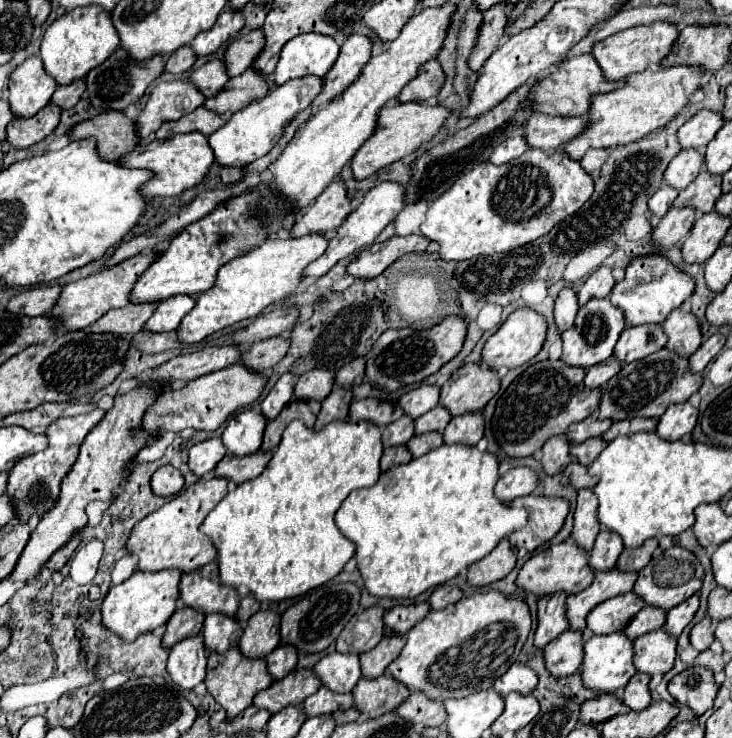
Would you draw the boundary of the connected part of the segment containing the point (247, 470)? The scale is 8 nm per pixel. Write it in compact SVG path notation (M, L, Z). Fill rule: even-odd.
M255 452L253 456L243 456L243 458L235 458L235 456L225 456L217 466L215 466L215 476L217 478L227 478L231 482L235 482L237 486L257 478L263 468L267 466L267 460L271 460L271 454L263 454L263 452Z

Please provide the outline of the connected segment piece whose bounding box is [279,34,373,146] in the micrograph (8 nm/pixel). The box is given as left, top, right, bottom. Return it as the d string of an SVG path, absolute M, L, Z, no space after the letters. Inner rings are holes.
M353 34L353 36L347 38L347 42L341 46L337 62L325 74L325 88L323 88L323 92L317 96L317 100L305 112L297 114L297 118L289 124L285 136L281 138L279 146L285 146L293 138L295 130L303 122L307 122L307 118L315 112L315 108L321 108L323 104L333 100L337 94L345 92L345 88L349 88L349 84L353 84L353 80L357 80L357 76L361 76L365 64L371 60L371 48L373 48L373 42L371 42L369 36Z

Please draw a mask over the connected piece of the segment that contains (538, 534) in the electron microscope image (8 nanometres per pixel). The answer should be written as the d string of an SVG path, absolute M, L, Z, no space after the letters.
M529 494L516 498L509 505L520 506L515 501L521 499L521 507L529 510L529 520L527 526L523 526L517 534L509 536L511 546L515 548L527 548L533 552L539 548L543 542L551 540L563 526L567 512L569 512L569 502L563 498L547 498L547 496L537 496Z

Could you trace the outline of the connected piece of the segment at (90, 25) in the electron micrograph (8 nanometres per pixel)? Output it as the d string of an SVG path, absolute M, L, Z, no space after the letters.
M77 8L77 12L63 14L51 26L47 26L41 40L41 60L45 72L59 84L69 86L75 80L81 80L95 66L103 64L105 58L117 48L117 32L113 32L113 22L107 12L101 8Z

